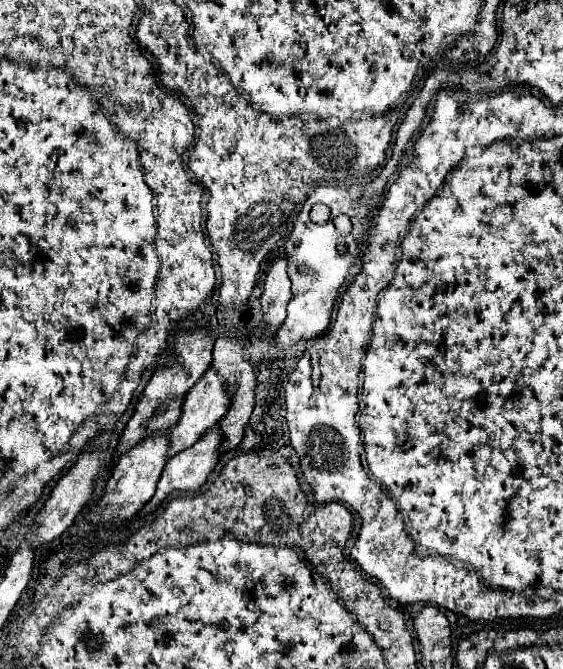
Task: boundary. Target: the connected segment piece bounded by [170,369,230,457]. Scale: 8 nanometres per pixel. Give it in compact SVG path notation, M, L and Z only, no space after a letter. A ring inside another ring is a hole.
M208 369L202 375L202 379L184 397L182 415L180 415L178 423L172 427L172 431L170 431L170 457L174 457L176 453L184 451L190 445L194 445L208 429L216 427L218 421L226 415L228 407L230 407L230 397L226 393L224 381L220 379L220 375L214 369Z

